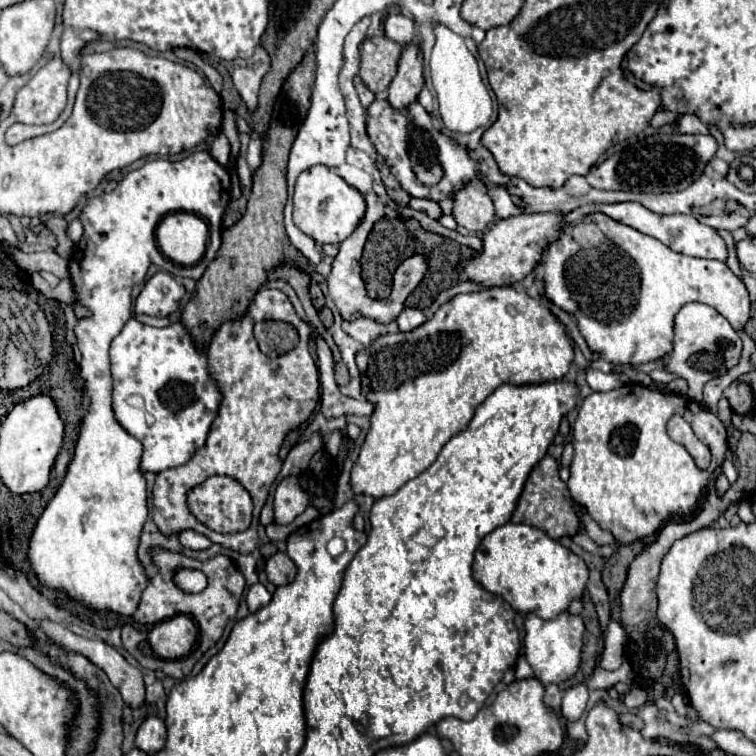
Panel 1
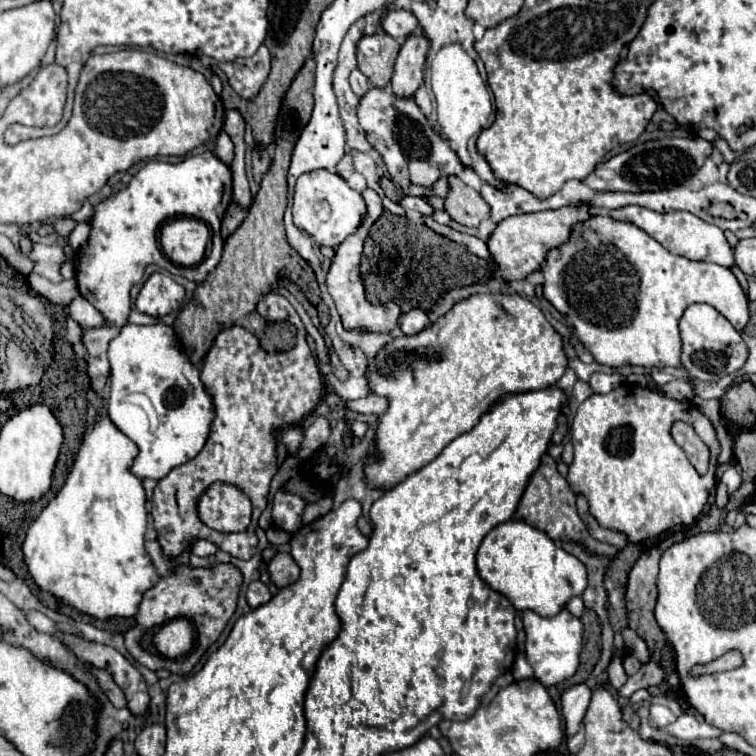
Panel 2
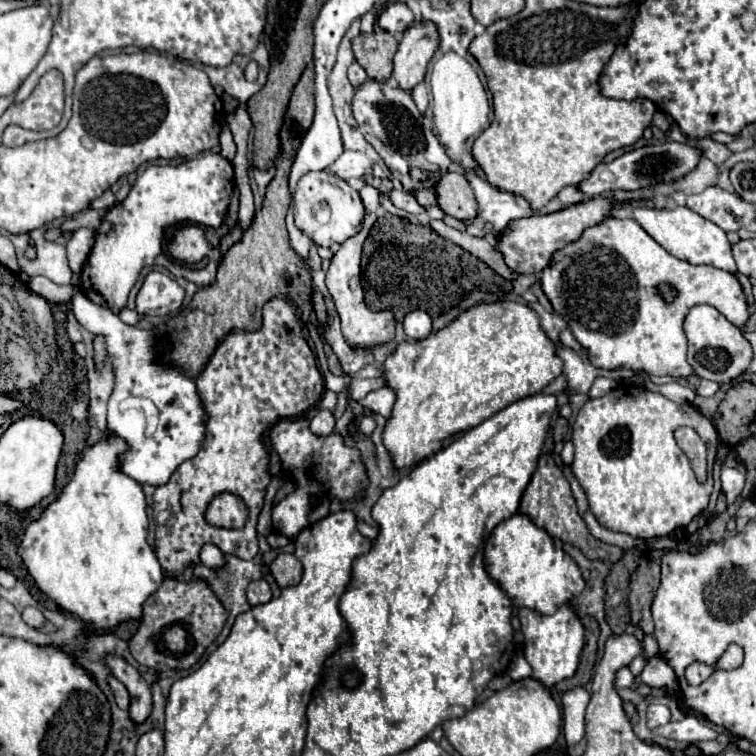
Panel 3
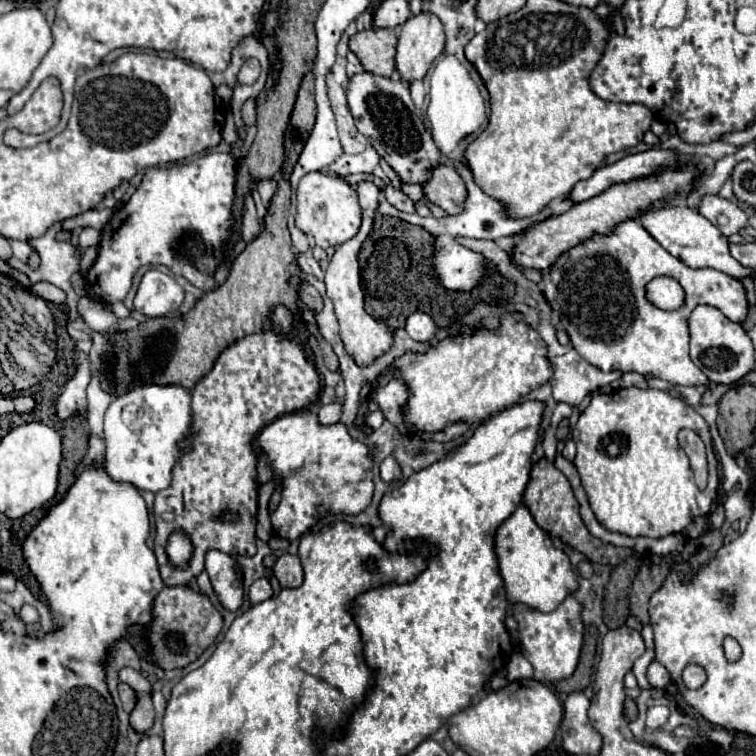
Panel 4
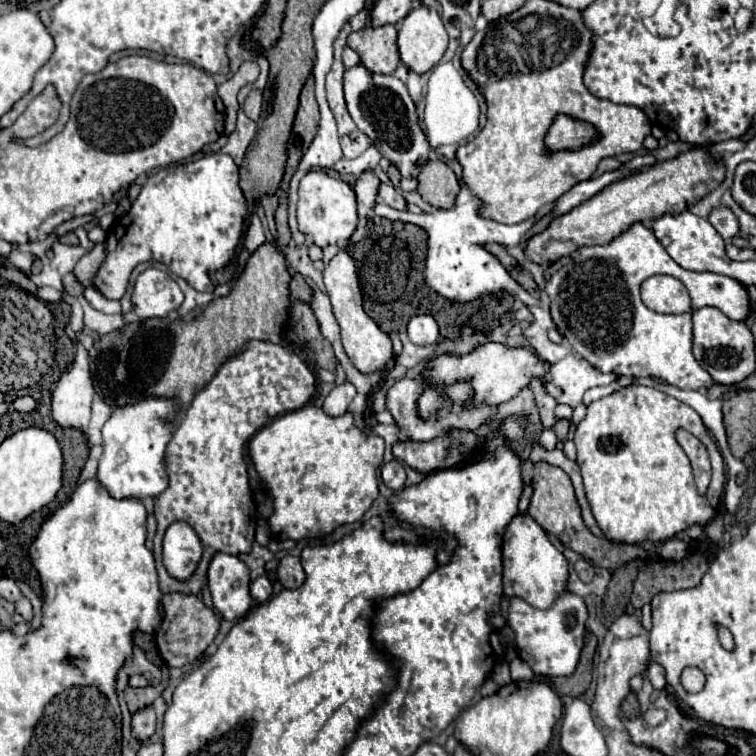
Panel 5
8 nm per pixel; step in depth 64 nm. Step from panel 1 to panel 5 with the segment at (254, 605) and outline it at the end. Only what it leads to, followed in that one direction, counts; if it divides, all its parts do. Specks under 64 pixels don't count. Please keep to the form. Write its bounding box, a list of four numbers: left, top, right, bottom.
[250,576,272,604]

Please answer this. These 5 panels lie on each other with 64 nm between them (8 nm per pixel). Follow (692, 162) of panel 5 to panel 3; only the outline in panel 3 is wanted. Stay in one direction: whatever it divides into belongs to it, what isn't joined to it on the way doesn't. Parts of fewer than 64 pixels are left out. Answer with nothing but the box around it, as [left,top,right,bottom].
[496,196,614,276]

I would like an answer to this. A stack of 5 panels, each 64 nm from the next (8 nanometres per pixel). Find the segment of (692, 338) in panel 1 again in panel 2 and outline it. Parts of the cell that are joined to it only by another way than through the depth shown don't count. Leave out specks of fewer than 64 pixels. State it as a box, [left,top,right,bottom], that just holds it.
[680,304,748,384]

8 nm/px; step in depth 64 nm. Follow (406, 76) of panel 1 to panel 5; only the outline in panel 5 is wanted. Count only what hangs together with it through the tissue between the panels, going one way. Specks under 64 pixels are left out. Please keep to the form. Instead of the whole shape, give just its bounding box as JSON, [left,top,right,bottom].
[398,4,448,74]

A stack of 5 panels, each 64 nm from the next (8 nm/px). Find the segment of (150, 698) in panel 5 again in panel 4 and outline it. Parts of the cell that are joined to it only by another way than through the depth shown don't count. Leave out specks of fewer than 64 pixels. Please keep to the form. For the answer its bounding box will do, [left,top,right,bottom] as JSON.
[118,684,136,710]

